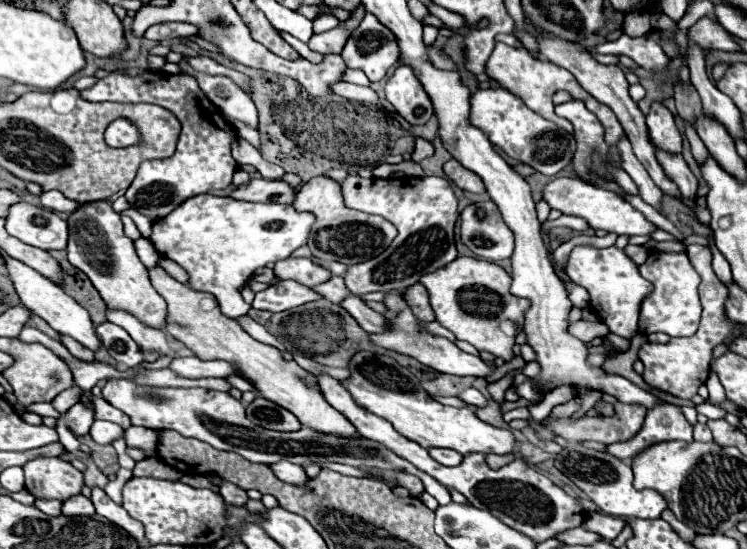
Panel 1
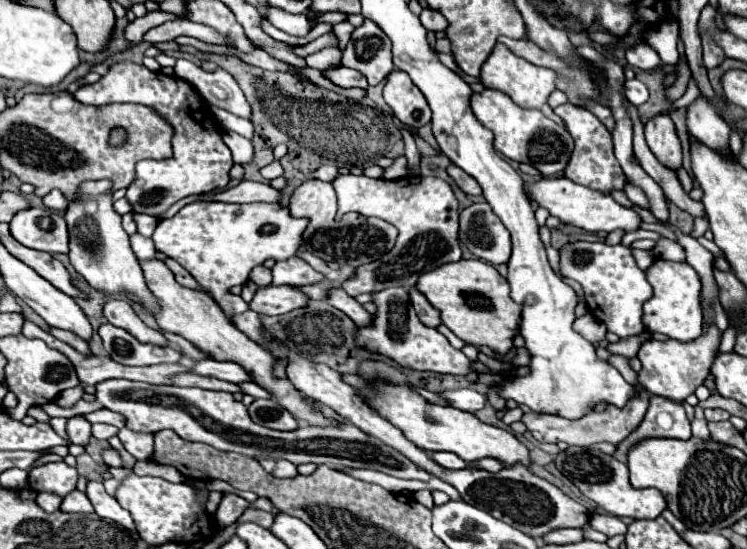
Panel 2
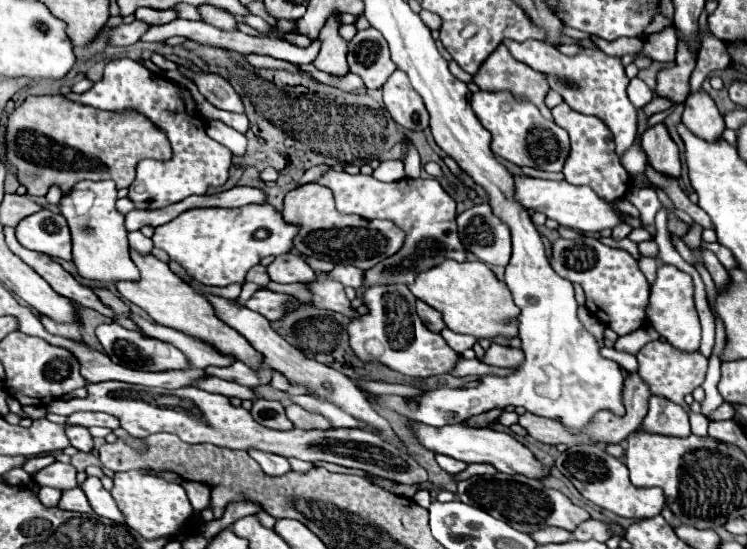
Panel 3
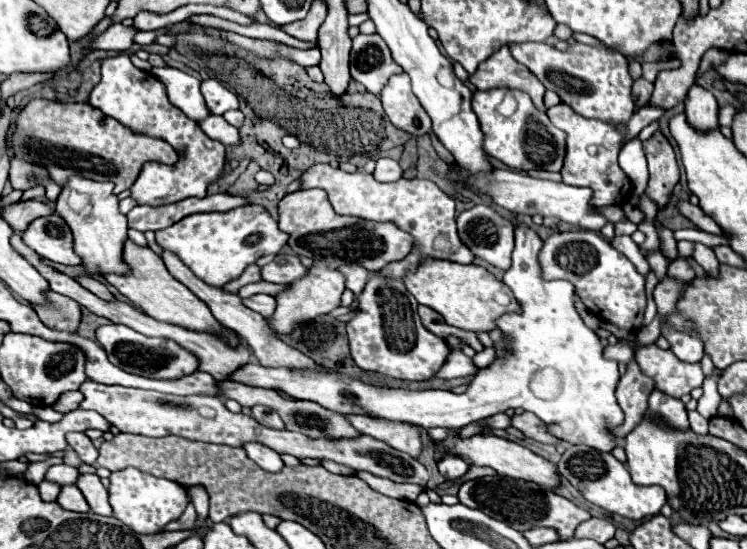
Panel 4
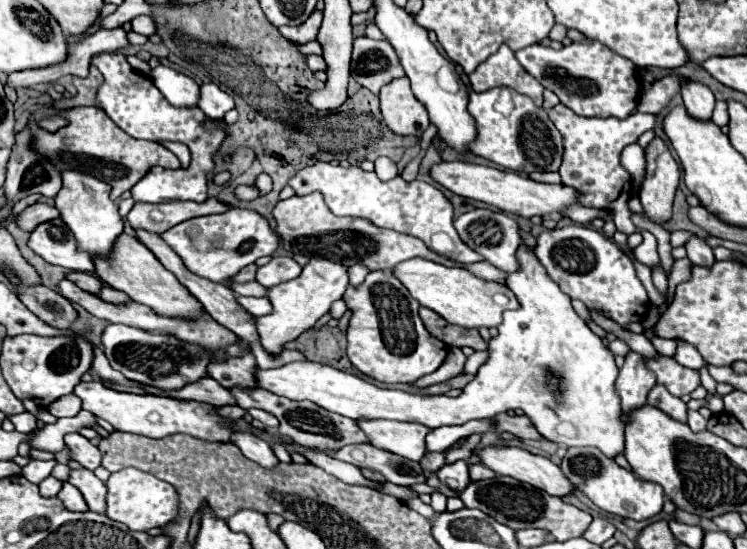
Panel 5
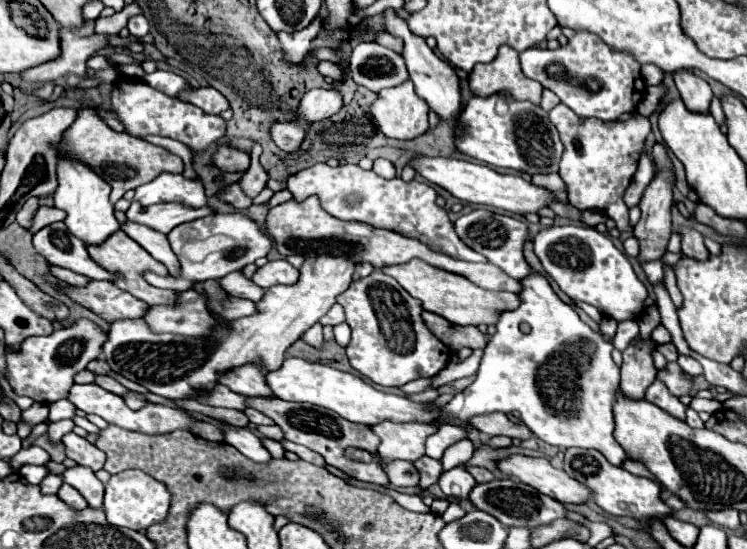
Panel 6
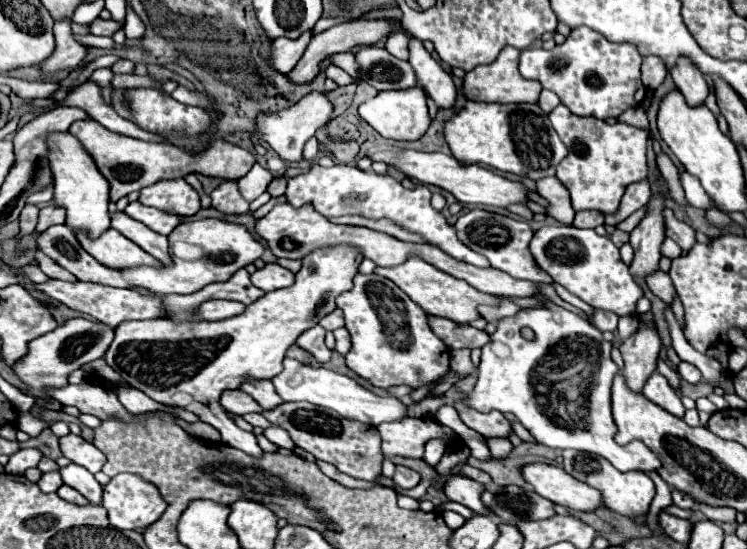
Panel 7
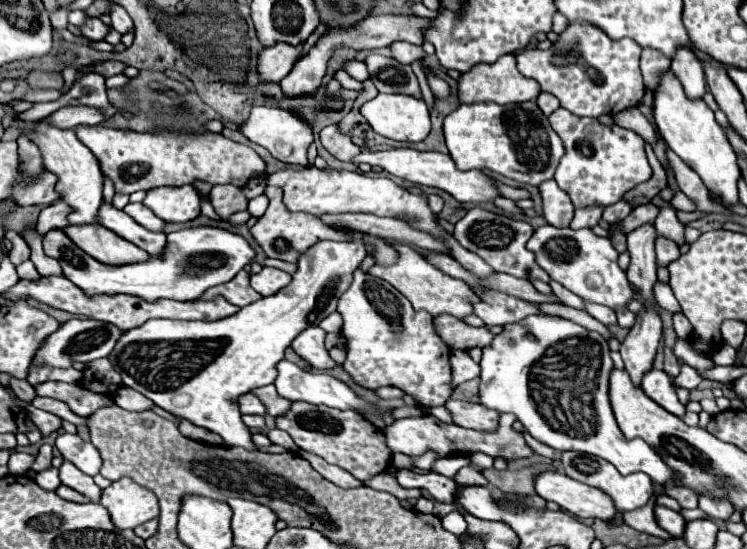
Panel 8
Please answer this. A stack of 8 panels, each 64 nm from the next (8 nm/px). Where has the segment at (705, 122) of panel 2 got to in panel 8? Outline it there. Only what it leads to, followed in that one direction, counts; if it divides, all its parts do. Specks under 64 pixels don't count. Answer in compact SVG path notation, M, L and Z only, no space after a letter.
M680 48L676 52L676 56L672 58L670 70L680 80L682 88L690 100L698 100L706 94L704 68L702 68L700 60L696 60L696 56L692 56L692 52L688 52L686 48Z

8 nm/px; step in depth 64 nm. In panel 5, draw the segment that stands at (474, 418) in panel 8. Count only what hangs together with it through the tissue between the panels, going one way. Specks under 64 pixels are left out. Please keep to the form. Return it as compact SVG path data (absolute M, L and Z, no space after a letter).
M498 414L496 416L498 430L500 432L512 432L518 438L530 438L530 440L544 440L540 432L532 426L532 420L528 416L510 416L510 414Z

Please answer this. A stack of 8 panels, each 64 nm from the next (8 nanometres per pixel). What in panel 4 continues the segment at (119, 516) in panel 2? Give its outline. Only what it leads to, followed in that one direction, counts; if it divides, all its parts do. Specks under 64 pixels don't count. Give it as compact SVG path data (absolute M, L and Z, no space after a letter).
M80 474L76 486L82 490L92 512L96 512L100 516L112 516L112 506L108 502L108 490L102 486L102 482L96 474Z

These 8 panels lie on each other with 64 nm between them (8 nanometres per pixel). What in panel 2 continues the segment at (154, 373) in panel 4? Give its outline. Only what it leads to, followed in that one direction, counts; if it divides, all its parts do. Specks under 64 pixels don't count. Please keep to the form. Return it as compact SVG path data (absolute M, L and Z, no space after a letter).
M102 324L98 334L104 342L108 356L126 366L148 366L148 364L164 364L164 362L178 362L180 354L170 346L158 348L152 344L142 344L126 330L116 328L112 324Z

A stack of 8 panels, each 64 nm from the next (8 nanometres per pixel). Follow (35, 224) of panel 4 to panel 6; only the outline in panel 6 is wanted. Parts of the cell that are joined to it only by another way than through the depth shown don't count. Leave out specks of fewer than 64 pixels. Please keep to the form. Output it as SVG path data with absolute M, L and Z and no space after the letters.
M54 222L42 230L38 230L32 238L32 244L38 254L42 254L52 266L68 268L72 272L84 274L92 280L110 280L112 276L100 268L88 256L88 250L72 232L68 232L64 222Z

